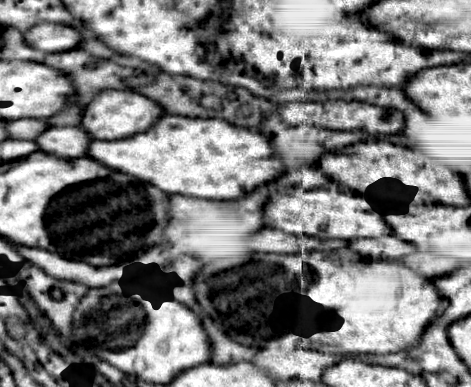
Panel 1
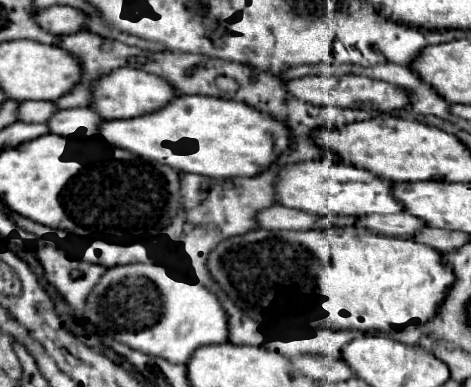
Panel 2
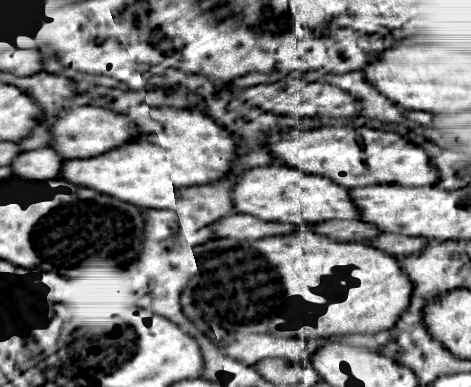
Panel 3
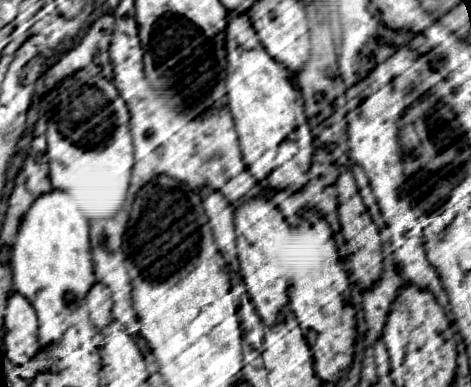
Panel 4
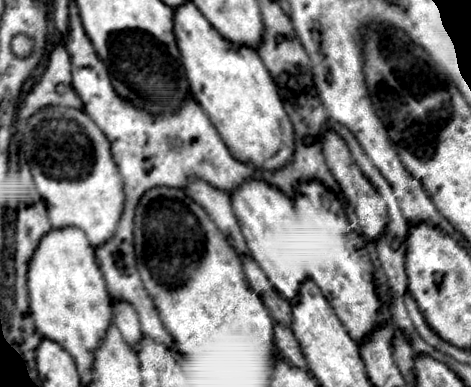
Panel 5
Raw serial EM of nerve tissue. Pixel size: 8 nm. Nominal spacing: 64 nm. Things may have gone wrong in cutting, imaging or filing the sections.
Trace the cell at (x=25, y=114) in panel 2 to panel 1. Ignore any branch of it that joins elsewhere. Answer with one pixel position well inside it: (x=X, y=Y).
(x=23, y=129)

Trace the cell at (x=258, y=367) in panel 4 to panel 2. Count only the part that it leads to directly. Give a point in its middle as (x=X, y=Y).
(x=444, y=241)

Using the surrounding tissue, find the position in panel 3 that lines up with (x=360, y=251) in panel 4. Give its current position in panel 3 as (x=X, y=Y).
(x=303, y=104)

